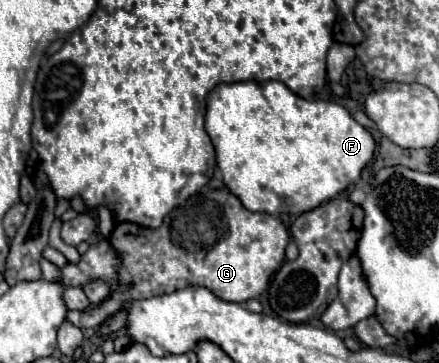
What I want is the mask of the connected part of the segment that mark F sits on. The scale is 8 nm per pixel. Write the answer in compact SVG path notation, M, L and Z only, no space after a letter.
M238 81L238 83L220 83L220 85L216 85L206 95L204 127L206 127L206 133L212 139L214 149L216 149L216 167L222 171L224 185L230 189L232 195L236 195L240 199L242 207L252 211L252 213L256 213L256 211L262 211L262 213L284 213L284 205L288 205L290 213L296 213L296 215L304 213L304 211L312 211L312 207L318 207L320 203L324 203L328 199L334 199L336 195L344 193L348 189L348 185L354 183L360 177L360 171L372 159L374 147L376 147L372 135L342 105L336 105L332 101L320 101L320 99L316 99L316 101L302 99L300 95L292 93L282 81L264 81L264 83L258 83L258 81Z

